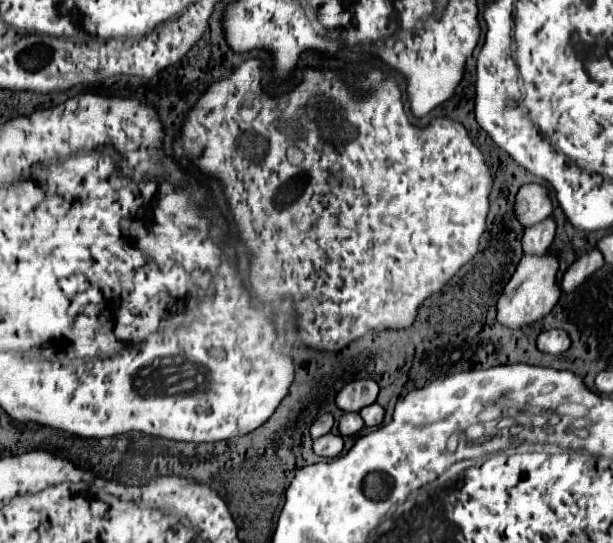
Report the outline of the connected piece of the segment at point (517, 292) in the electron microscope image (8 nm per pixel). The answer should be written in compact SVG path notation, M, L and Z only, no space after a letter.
M550 250L542 256L524 254L514 276L510 278L510 282L506 284L506 288L498 300L498 322L508 328L520 328L524 324L544 318L560 298L560 288L556 284L556 272L558 272L558 254L556 252Z

